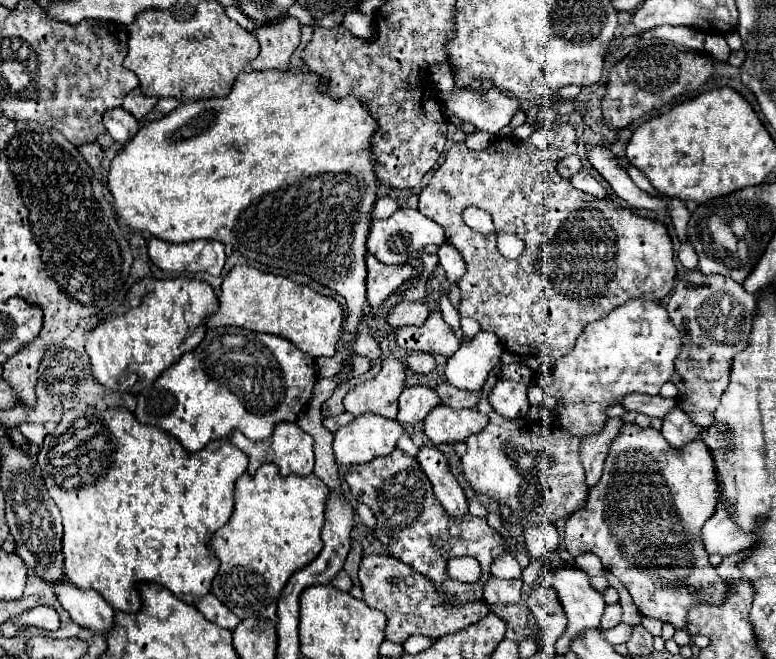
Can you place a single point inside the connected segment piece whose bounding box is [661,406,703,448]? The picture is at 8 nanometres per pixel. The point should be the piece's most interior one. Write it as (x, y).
(677, 428)

